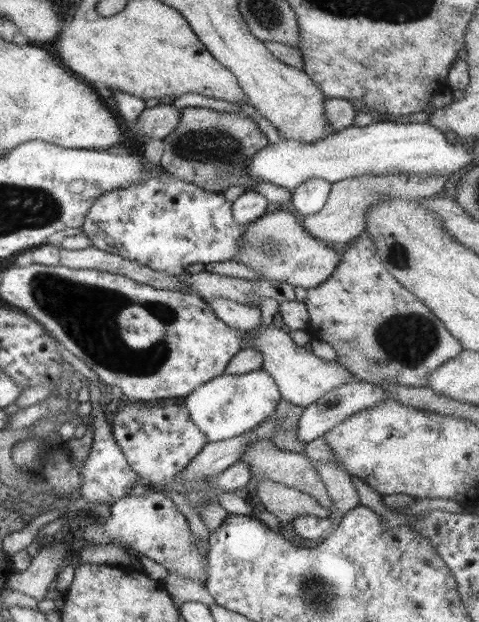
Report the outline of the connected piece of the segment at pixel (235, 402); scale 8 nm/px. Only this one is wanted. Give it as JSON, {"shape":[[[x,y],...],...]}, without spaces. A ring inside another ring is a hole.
{"shape":[[[263,368],[247,374],[224,373],[203,383],[186,397],[184,405],[190,412],[192,421],[205,434],[209,443],[250,432],[274,414],[278,402],[282,399],[274,378]]]}

